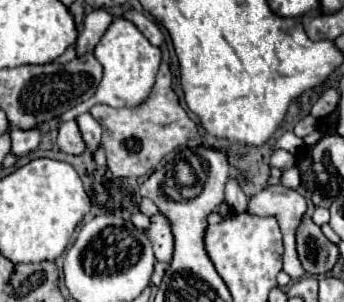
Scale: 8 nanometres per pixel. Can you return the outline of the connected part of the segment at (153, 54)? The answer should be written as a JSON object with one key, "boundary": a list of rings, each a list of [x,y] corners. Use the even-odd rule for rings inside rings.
{"boundary":[[[115,18],[113,24],[103,34],[103,38],[99,40],[99,44],[95,46],[95,58],[103,66],[103,78],[101,78],[93,98],[73,106],[73,110],[65,112],[61,120],[77,118],[79,114],[89,112],[89,108],[95,106],[95,104],[107,104],[107,106],[113,106],[113,108],[141,106],[141,102],[145,102],[145,98],[149,96],[149,92],[155,84],[155,74],[157,74],[159,64],[161,64],[161,50],[157,46],[153,46],[135,28],[133,22],[129,22],[125,18]]]}

